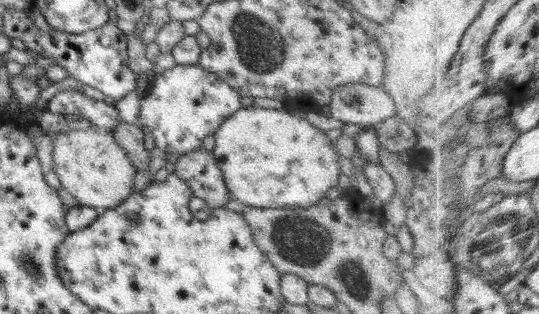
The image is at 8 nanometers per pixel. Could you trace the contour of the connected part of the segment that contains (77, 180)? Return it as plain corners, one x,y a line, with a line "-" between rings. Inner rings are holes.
73,127
66,133
60,133
58,137
52,138
52,141
54,143
54,151
52,152
54,157
53,169
62,188
70,192
80,205
89,206
101,212
105,209
117,207
133,193
137,170
126,156
126,151
116,142
112,133
103,133
94,128
82,130
82,127

